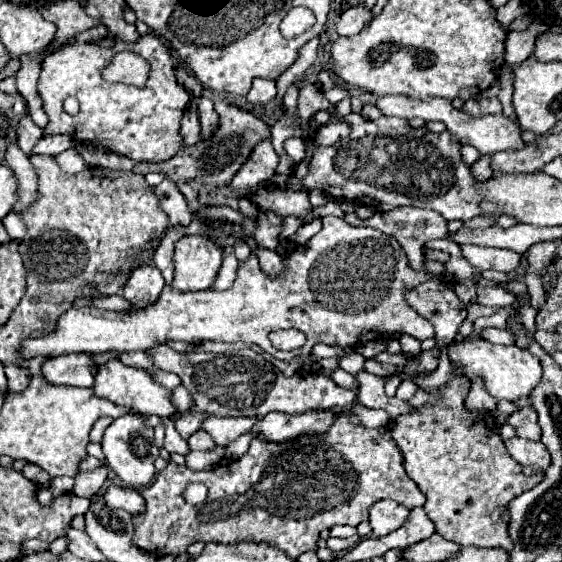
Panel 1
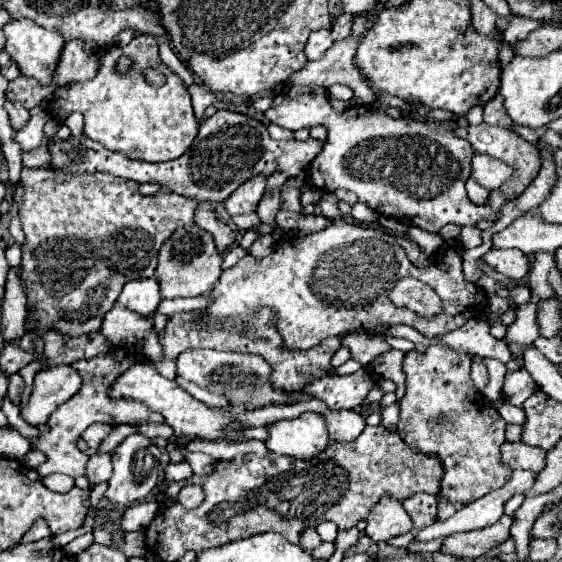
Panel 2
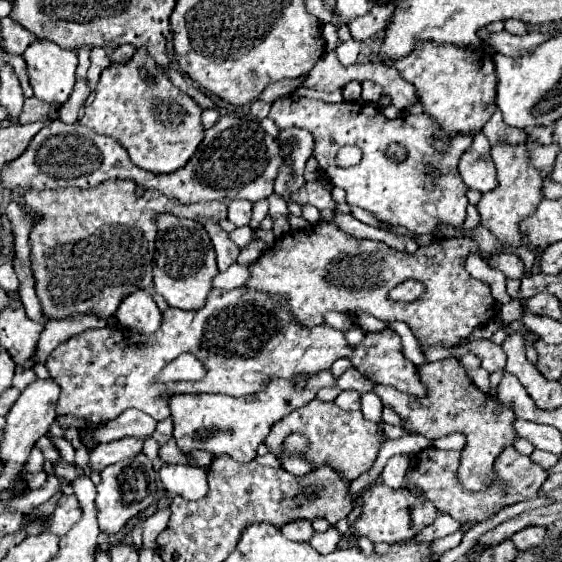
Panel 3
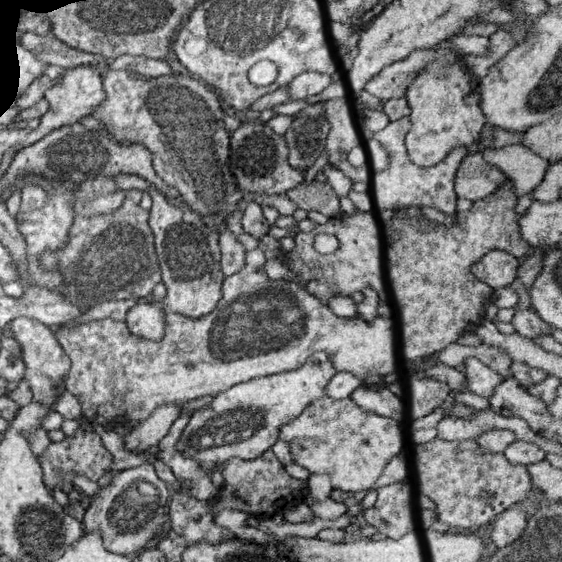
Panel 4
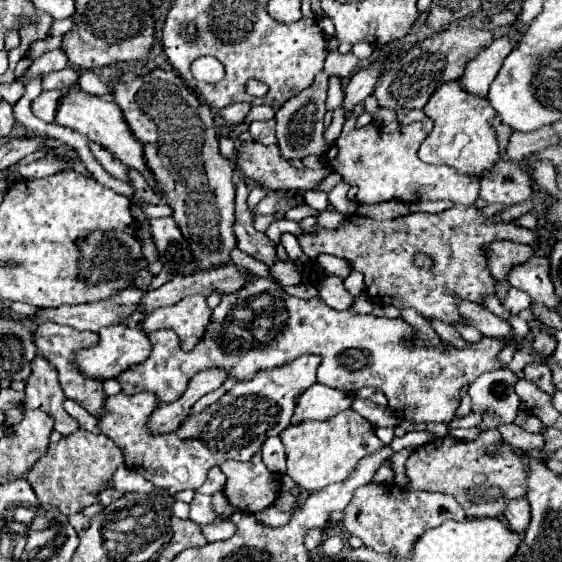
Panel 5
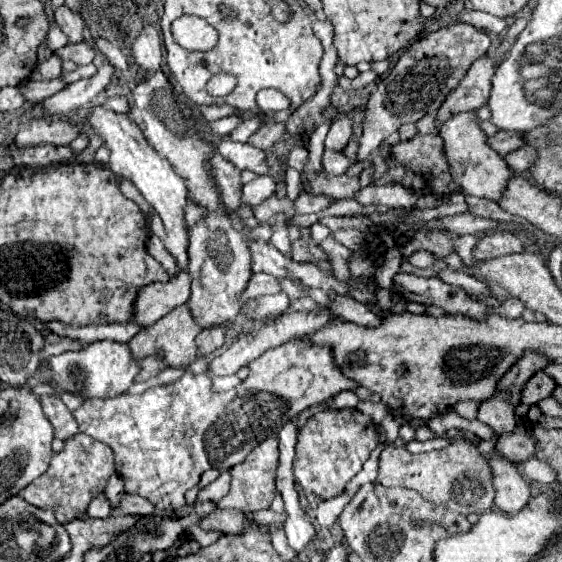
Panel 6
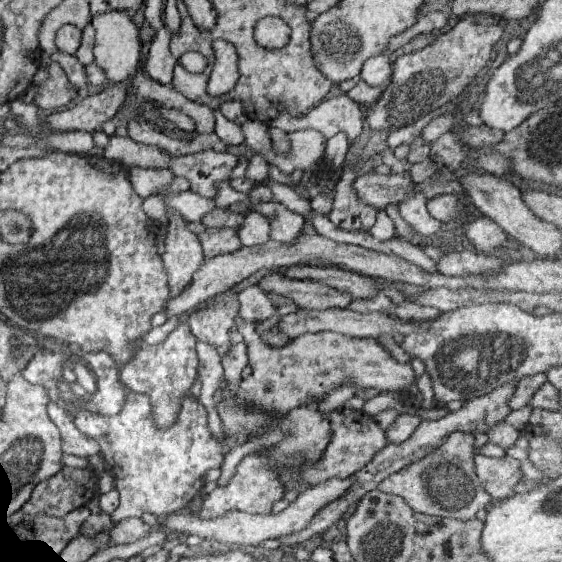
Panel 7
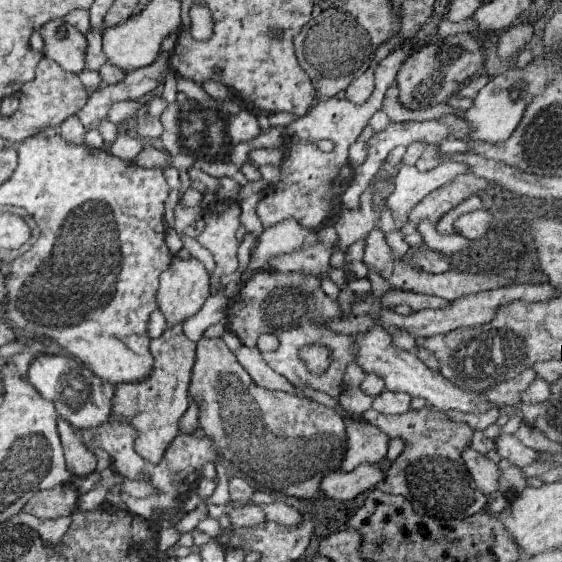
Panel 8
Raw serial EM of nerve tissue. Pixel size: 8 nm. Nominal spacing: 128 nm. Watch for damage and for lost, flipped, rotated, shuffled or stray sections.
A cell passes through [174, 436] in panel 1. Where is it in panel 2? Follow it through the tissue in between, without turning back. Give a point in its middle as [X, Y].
[93, 404]

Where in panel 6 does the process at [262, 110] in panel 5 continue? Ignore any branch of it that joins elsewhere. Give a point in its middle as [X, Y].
[223, 127]

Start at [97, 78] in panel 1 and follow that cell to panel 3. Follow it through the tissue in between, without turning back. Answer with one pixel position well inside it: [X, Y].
[161, 127]

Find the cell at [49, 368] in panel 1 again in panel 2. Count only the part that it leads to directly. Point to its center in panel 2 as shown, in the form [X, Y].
[52, 387]

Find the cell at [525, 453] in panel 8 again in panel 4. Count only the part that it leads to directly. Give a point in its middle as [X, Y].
[481, 379]

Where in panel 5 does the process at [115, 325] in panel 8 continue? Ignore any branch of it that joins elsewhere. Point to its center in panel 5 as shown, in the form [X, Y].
[28, 251]

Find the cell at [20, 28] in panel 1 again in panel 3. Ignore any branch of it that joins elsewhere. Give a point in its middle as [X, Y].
[53, 72]

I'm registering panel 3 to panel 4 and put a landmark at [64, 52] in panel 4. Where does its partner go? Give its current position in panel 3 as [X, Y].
[54, 54]

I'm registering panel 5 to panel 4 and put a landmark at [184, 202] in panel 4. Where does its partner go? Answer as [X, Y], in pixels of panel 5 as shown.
[173, 205]

